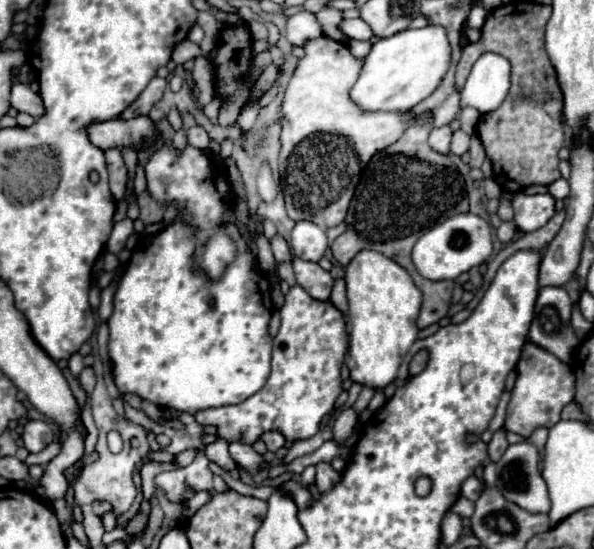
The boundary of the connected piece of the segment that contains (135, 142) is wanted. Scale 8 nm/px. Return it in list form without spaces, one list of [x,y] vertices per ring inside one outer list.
[[[138,116],[132,120],[110,120],[110,122],[98,122],[98,124],[90,124],[88,126],[88,136],[92,140],[94,146],[102,148],[102,150],[110,150],[110,148],[134,148],[136,152],[150,152],[156,148],[156,144],[160,144],[160,130],[156,128],[154,120],[150,116]]]

